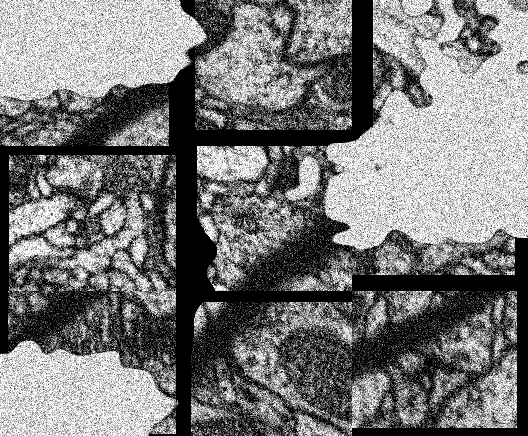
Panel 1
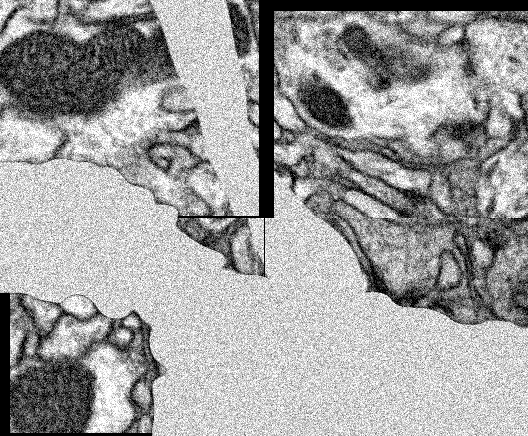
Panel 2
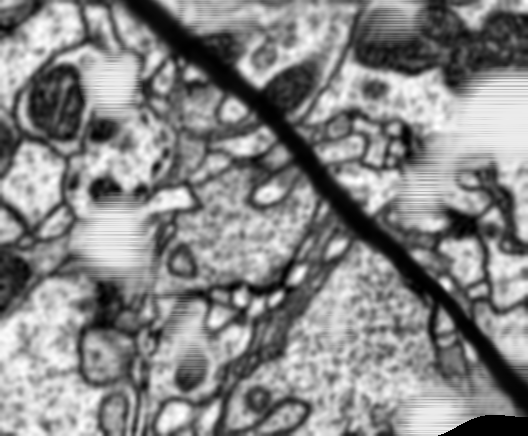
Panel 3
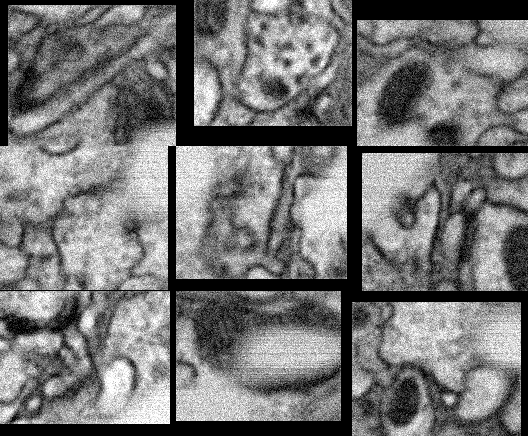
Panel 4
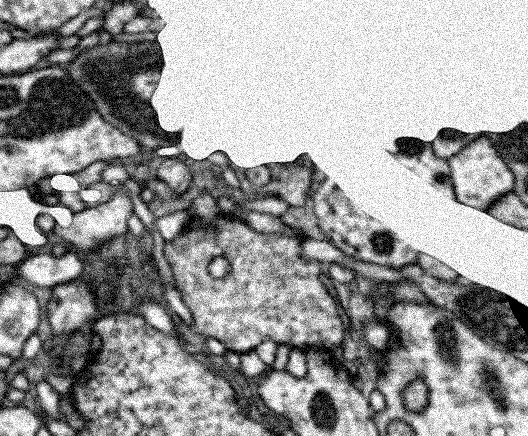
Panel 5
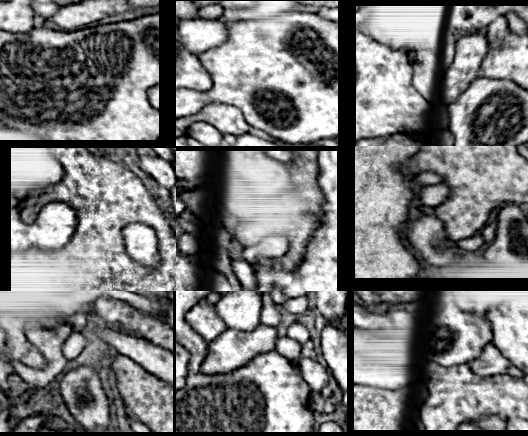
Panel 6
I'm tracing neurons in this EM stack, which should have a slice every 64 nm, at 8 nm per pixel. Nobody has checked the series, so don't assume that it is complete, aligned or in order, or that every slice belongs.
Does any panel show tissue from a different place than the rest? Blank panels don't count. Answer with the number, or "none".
1

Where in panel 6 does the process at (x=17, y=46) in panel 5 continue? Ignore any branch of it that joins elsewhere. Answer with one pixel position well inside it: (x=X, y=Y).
(x=93, y=10)

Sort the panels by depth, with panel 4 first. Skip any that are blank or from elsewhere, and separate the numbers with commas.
4, 6, 2, 3, 5

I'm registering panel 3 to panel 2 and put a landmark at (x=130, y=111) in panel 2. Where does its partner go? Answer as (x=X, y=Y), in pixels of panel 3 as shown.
(x=423, y=100)

